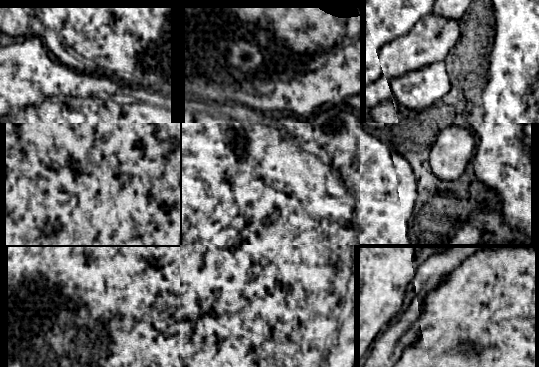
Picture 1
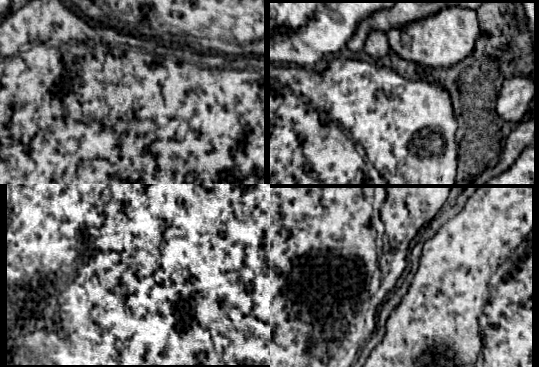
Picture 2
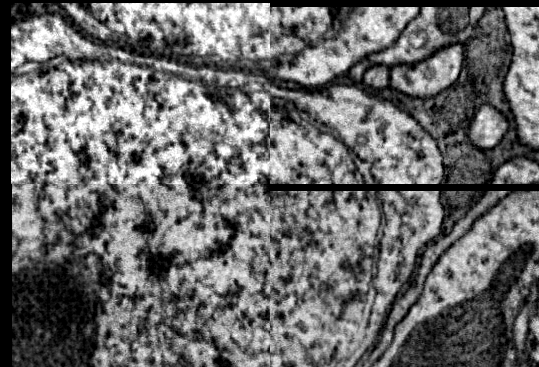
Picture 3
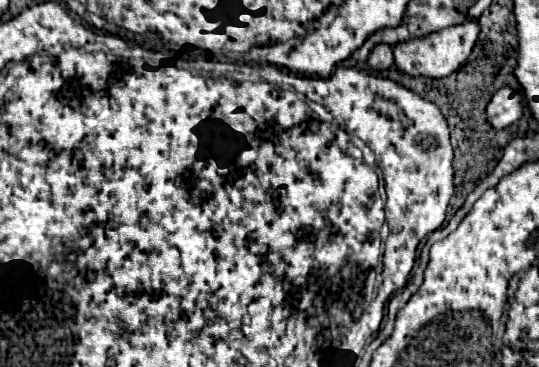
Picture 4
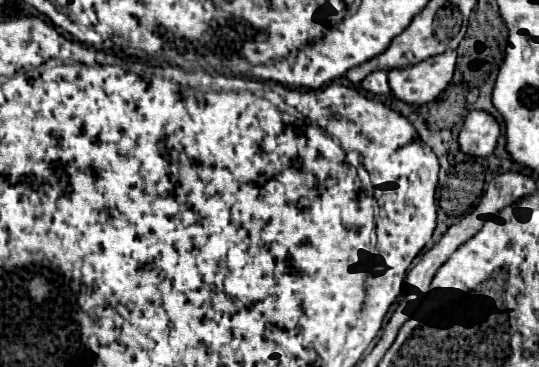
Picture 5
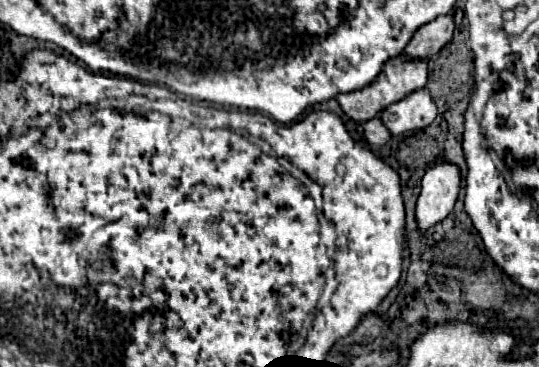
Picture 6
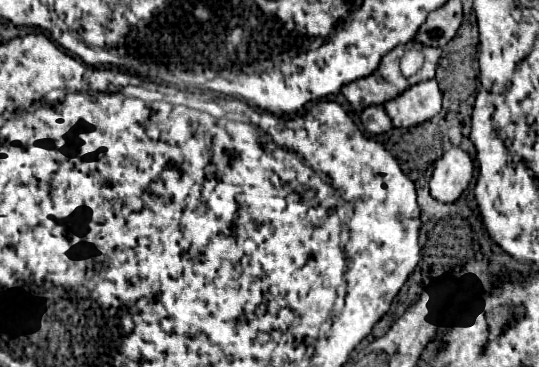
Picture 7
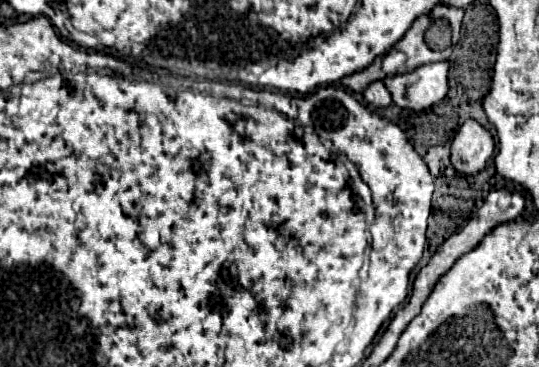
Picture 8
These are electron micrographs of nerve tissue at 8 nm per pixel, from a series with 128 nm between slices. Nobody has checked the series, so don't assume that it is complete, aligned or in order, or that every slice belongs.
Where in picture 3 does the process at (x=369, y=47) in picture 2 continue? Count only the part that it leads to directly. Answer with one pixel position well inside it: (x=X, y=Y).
(x=377, y=76)

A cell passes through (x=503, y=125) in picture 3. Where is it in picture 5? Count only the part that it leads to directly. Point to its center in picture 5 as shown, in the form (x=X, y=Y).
(x=479, y=136)

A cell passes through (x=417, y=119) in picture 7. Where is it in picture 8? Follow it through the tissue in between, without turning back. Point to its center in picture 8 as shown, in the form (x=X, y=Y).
(x=417, y=91)

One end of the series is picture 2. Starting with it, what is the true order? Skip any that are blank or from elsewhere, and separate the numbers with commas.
2, 4, 3, 5, 8, 1, 7, 6

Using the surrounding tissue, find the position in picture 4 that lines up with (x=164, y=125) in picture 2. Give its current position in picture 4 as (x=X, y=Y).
(x=170, y=125)

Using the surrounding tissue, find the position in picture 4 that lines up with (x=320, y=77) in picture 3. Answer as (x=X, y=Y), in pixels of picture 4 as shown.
(x=321, y=71)

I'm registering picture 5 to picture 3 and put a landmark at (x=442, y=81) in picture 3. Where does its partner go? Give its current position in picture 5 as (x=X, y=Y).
(x=443, y=75)

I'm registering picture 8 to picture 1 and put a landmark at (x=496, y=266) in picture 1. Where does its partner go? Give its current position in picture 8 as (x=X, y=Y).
(x=503, y=272)

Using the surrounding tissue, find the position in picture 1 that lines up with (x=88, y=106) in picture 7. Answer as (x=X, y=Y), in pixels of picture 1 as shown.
(x=82, y=122)

